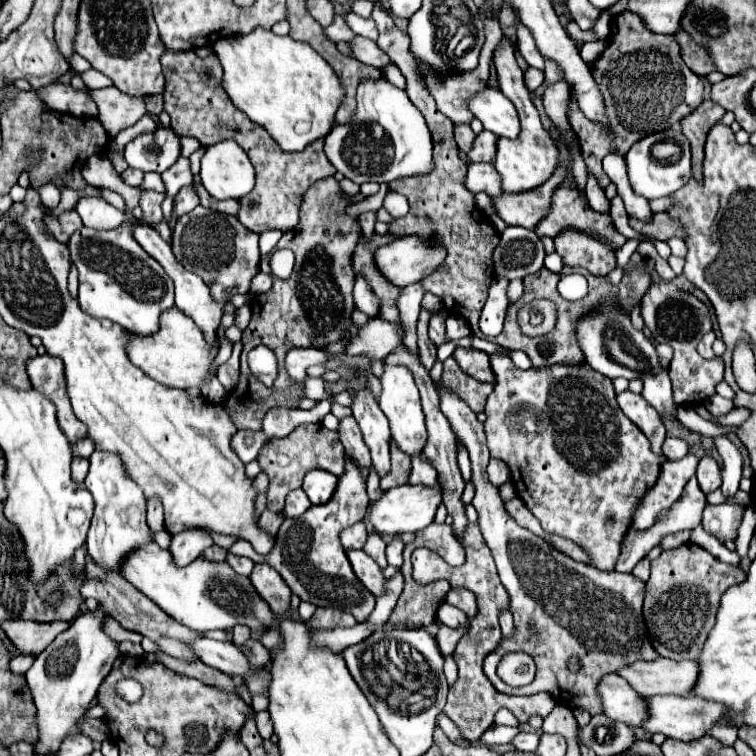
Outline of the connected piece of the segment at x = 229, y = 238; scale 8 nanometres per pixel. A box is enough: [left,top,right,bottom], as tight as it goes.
[172,206,260,302]

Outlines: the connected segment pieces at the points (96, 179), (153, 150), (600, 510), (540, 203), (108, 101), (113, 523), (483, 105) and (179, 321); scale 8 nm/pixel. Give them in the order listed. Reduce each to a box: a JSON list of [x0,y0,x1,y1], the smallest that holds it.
[[82,154,140,208],[126,124,180,172],[484,354,666,570],[492,168,566,230],[92,88,146,136],[86,450,150,570],[468,88,520,138],[126,306,216,390]]

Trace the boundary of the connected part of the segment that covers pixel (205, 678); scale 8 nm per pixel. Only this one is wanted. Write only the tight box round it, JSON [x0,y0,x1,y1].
[154,652,234,692]

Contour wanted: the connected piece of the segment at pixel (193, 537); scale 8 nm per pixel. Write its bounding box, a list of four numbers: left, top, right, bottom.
[168,530,212,566]

